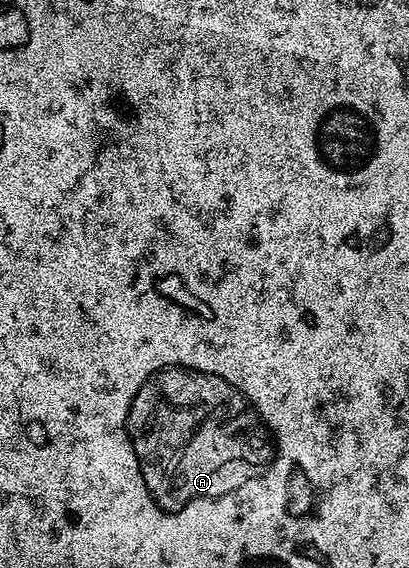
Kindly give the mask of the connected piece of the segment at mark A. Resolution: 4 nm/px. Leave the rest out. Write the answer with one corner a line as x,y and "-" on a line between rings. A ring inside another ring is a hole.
162,363
162,367
146,371
146,375
142,375
142,383
134,387
130,403
126,403
122,431
126,431
126,443
130,443
130,455
134,455
134,463
138,463
140,477
144,477
144,485
148,485
146,499
150,499
150,503
154,503
154,511
158,511
158,515
166,515
166,519
182,515
182,511
186,511
186,507
194,507
194,503
222,503
222,499
238,495
246,483
258,483
262,475
270,475
270,471
274,471
274,463
282,459
282,435
270,427
270,419
266,419
266,415
262,415
262,407
250,399
250,391
246,391
246,387
238,387
238,383
234,383
234,379
226,379
226,375
218,376
218,371
206,371
206,367
194,367
194,363

